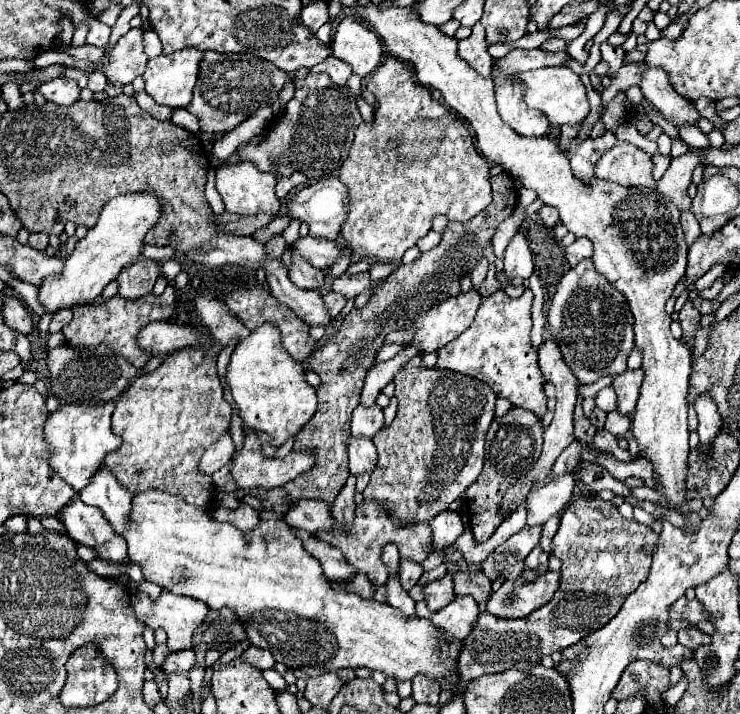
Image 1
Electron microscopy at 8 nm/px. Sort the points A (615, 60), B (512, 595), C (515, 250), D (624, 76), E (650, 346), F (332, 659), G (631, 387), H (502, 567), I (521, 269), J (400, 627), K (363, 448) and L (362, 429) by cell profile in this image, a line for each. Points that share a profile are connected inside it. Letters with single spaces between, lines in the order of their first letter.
A
B
C I
D
E
F J
G
H
K
L

